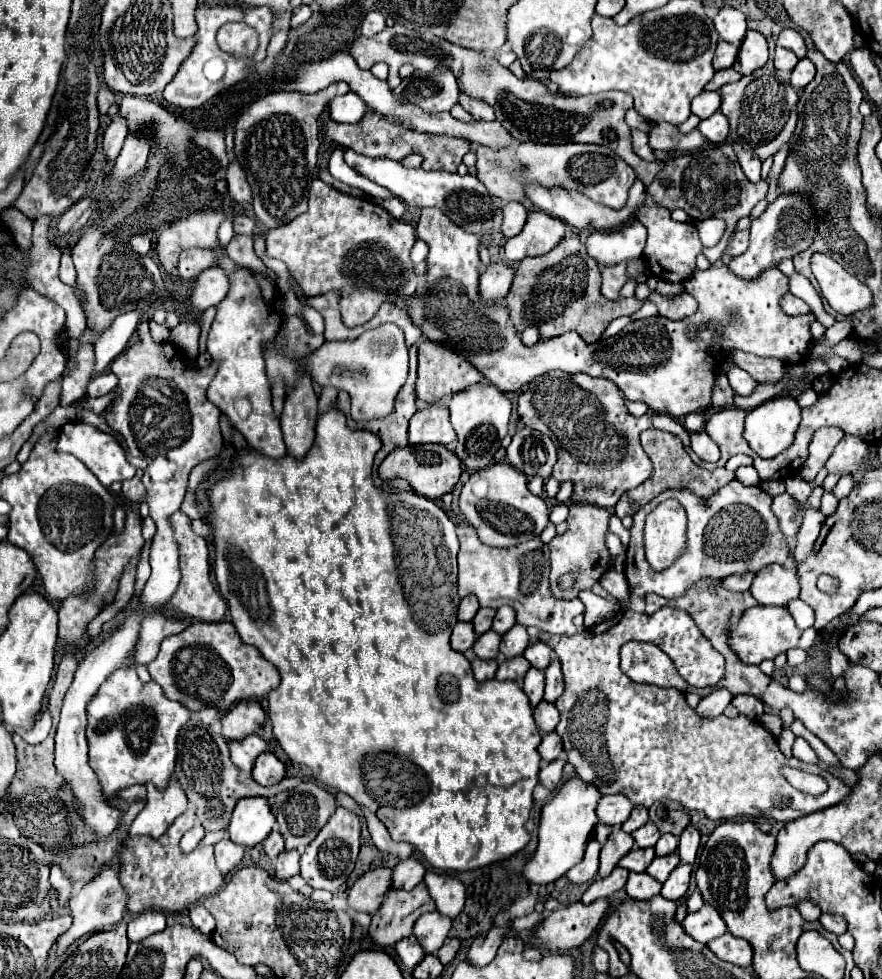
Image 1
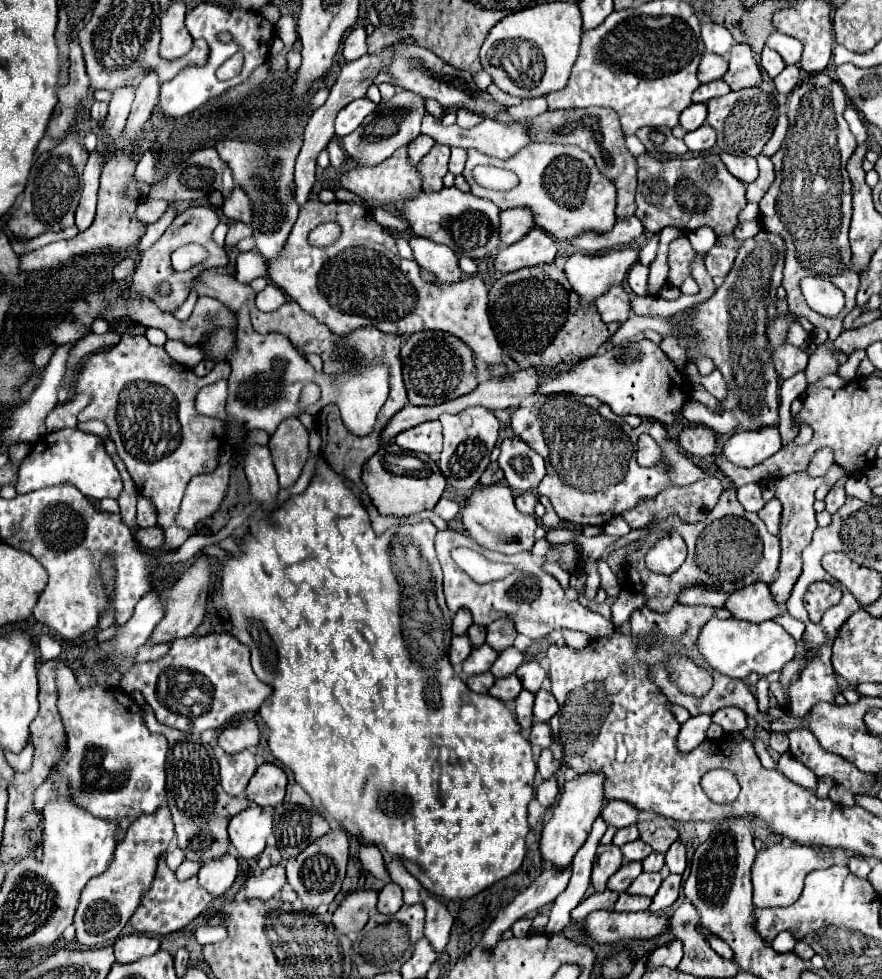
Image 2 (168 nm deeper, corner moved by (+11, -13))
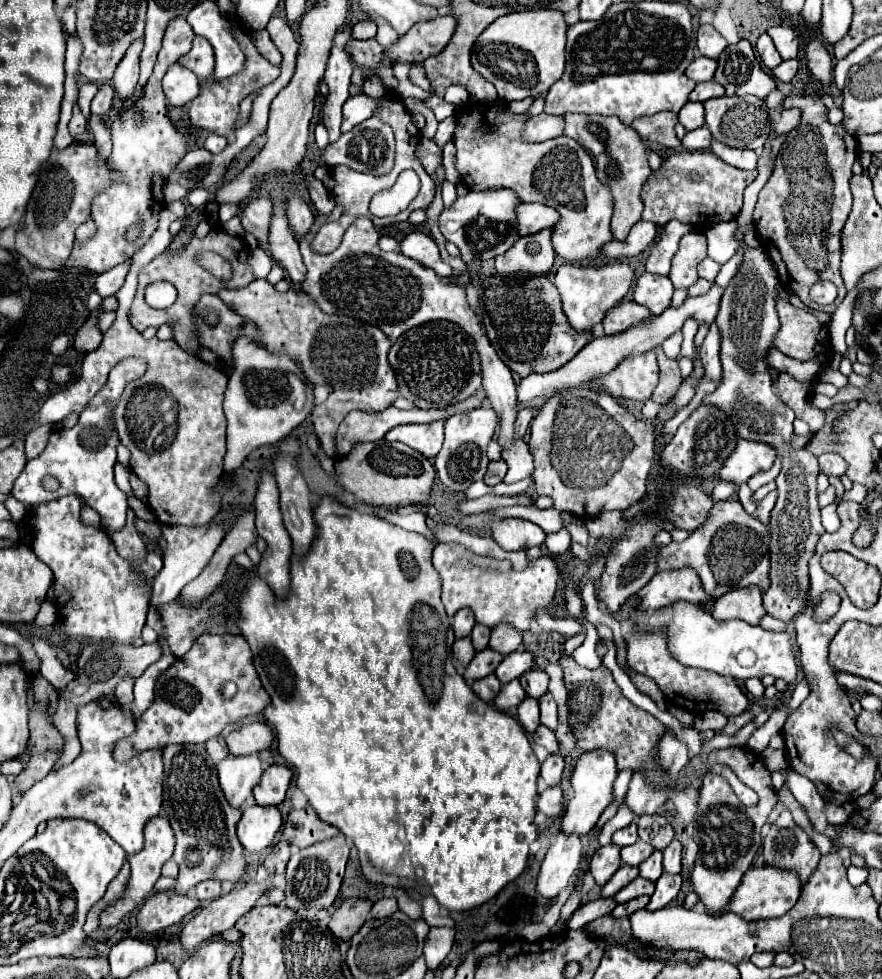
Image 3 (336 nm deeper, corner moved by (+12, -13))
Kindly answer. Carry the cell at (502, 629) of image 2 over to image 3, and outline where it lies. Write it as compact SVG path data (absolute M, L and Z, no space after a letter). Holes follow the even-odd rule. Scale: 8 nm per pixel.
M499 623L491 629L491 641L489 647L499 651L501 655L513 653L521 645L521 633L509 625L509 623Z

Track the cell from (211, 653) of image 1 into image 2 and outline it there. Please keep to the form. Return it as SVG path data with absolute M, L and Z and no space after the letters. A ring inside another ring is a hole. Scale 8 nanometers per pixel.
M228 633L172 641L168 655L162 659L138 663L126 671L120 689L126 693L140 691L162 725L194 735L206 729L218 729L240 713L258 711L272 693L272 687L262 683L252 671L248 647Z

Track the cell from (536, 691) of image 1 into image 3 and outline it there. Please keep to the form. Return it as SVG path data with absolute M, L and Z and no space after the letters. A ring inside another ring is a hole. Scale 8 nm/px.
M525 697L525 701L517 707L517 717L519 717L519 723L525 727L525 731L527 731L527 733L533 733L533 731L541 725L537 699Z

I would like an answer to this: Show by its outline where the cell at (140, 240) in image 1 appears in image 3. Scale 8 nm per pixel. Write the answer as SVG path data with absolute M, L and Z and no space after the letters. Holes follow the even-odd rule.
M113 267L105 273L101 273L97 277L97 283L95 283L95 291L101 295L101 297L109 297L109 295L115 295L115 291L119 291L119 287L123 285L125 281L125 271L121 267Z

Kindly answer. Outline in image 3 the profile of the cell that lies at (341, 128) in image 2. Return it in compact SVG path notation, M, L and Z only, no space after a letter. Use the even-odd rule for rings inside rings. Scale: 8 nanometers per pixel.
M365 93L349 97L343 105L343 125L341 125L341 133L351 131L355 125L363 123L365 119L373 117L375 111L381 109L381 103Z

